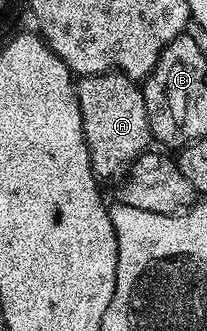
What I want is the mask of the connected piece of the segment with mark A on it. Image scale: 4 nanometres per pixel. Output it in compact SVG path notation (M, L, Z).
M115 71L80 77L75 86L92 172L103 182L111 177L123 178L141 153L149 148L150 130L143 88L126 74Z

